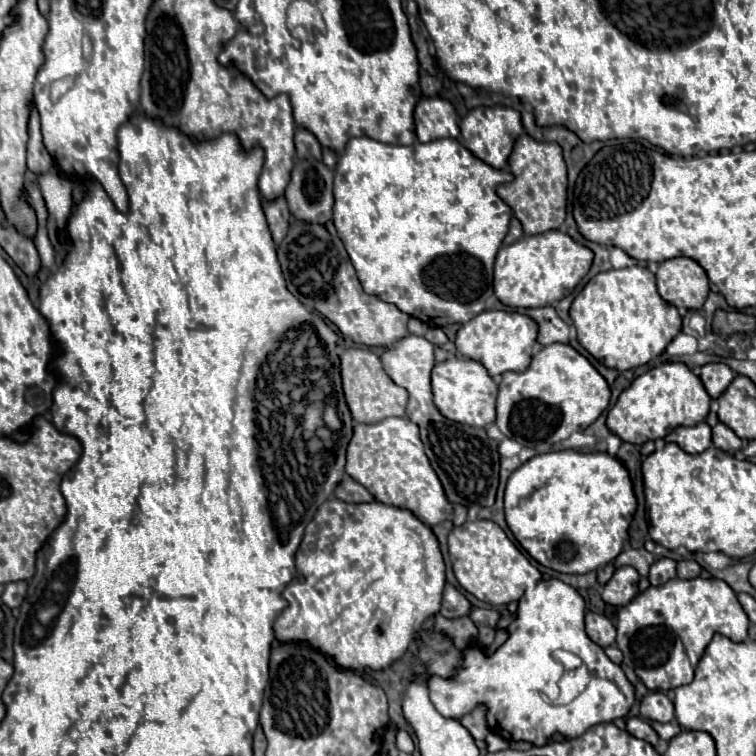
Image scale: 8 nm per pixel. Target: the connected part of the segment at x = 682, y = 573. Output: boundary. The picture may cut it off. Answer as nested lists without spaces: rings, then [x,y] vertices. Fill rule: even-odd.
[[[681,560],[677,562],[677,576],[683,580],[691,580],[697,578],[701,572],[701,566],[695,560]]]

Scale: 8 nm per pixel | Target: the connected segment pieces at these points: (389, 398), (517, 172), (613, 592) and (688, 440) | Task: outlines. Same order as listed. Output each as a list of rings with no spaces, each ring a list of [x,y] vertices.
[[[351,348],[341,354],[341,378],[343,378],[343,390],[347,406],[353,414],[355,422],[381,422],[389,416],[403,418],[405,406],[407,406],[407,390],[397,386],[387,372],[381,366],[381,360],[377,354],[373,354],[367,348]]]
[[[521,134],[509,158],[509,170],[515,180],[505,184],[503,190],[497,190],[497,194],[513,210],[515,218],[523,226],[523,232],[543,234],[557,230],[565,220],[567,204],[567,166],[561,156],[561,146],[555,142],[537,142],[529,134]]]
[[[621,566],[615,570],[613,578],[605,584],[601,598],[611,606],[625,606],[637,594],[637,584],[639,584],[637,570],[631,566]]]
[[[701,422],[701,424],[695,424],[695,426],[675,428],[671,434],[665,436],[665,442],[675,442],[689,454],[699,454],[699,452],[713,446],[711,426],[707,422]]]

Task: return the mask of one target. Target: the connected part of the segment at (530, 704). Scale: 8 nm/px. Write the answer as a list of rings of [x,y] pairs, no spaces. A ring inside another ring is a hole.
[[[557,578],[541,580],[519,600],[517,620],[507,628],[509,640],[493,656],[487,656],[479,646],[469,646],[465,650],[465,666],[461,666],[453,678],[429,680],[429,696],[433,706],[447,718],[461,718],[477,704],[487,704],[487,722],[491,732],[505,740],[527,740],[535,746],[547,744],[555,732],[561,732],[567,738],[577,738],[595,724],[625,718],[633,706],[635,690],[625,678],[621,666],[611,662],[603,648],[585,634],[583,616],[585,600],[573,586]],[[555,650],[577,654],[591,674],[587,688],[573,698],[573,702],[563,706],[541,700],[539,690],[541,670],[561,670],[551,656]]]

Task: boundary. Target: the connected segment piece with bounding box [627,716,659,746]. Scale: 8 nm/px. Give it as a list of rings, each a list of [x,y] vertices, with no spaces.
[[[627,718],[627,732],[629,734],[633,734],[635,738],[641,738],[641,740],[647,740],[649,744],[653,744],[653,746],[657,746],[657,740],[659,740],[659,736],[655,734],[655,730],[645,722],[645,720],[641,720],[641,718]]]

